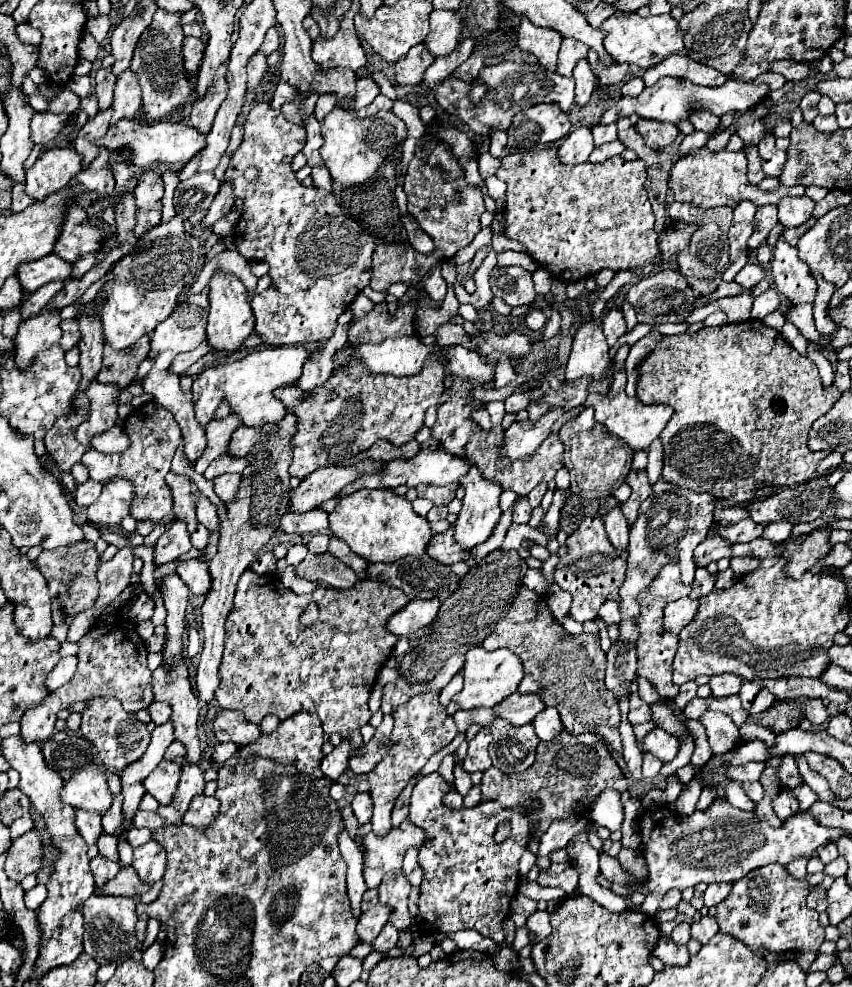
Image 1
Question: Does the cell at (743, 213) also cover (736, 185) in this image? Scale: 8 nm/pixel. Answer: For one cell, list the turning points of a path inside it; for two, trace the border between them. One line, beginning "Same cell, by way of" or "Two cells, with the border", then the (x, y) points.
Two cells, with the border (733, 209), (744, 200), (750, 200), (750, 202), (753, 202), (757, 207)

